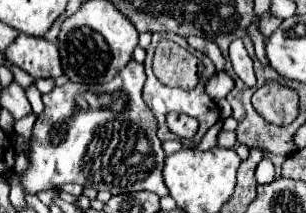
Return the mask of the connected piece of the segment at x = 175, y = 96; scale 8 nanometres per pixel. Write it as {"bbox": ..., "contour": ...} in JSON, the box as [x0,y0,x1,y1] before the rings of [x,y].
{"bbox":[143,33,219,147],"contour":[[[159,33],[153,35],[153,41],[151,41],[151,45],[147,47],[147,59],[145,59],[147,83],[145,83],[145,87],[143,87],[143,99],[145,99],[145,103],[149,105],[149,109],[155,113],[155,117],[157,117],[157,121],[159,121],[159,131],[157,131],[157,135],[159,135],[161,141],[165,141],[165,115],[167,115],[169,111],[177,111],[177,113],[185,113],[185,115],[197,117],[197,119],[199,119],[199,131],[197,131],[197,135],[193,137],[193,141],[181,141],[185,147],[195,147],[195,145],[201,141],[201,137],[207,133],[207,129],[209,129],[213,123],[217,123],[217,119],[219,119],[219,107],[217,107],[217,103],[215,103],[213,99],[209,99],[209,95],[205,95],[205,83],[213,77],[215,67],[213,67],[211,59],[207,59],[203,77],[201,77],[201,81],[199,81],[199,85],[197,85],[195,89],[173,89],[173,87],[167,87],[167,85],[163,85],[163,83],[155,77],[155,73],[153,73],[153,69],[151,69],[153,49],[155,49],[155,45],[157,45],[157,41],[159,41]]]}

